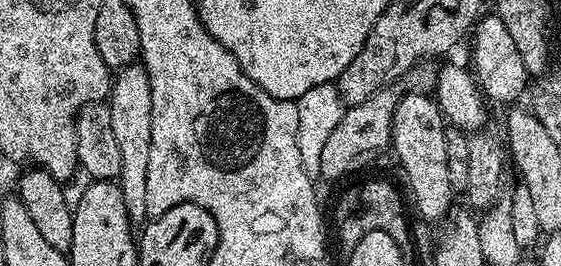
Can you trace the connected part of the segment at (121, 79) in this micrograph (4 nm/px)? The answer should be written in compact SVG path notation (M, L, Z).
M132 63L118 70L110 84L107 106L119 148L117 179L123 193L123 205L127 205L130 220L141 225L147 219L147 165L151 158L151 89L149 74L142 64Z

